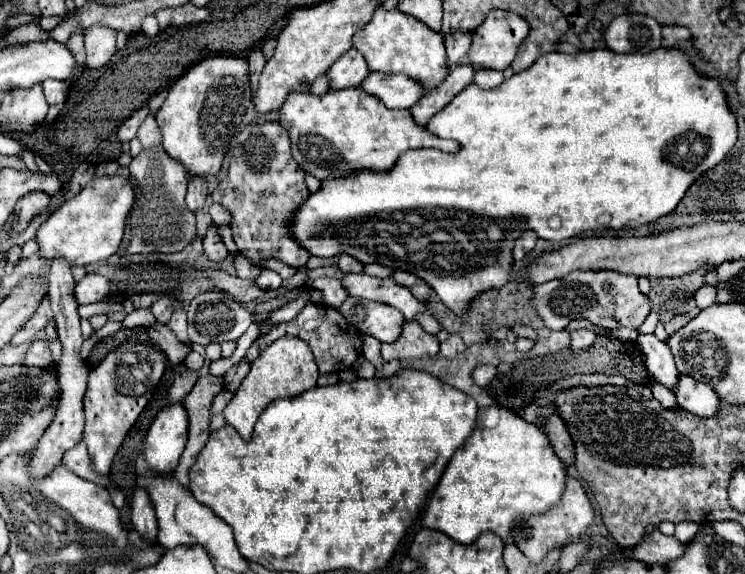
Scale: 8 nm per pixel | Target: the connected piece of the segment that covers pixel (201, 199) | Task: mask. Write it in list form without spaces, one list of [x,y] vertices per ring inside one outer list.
[[[190,177],[188,179],[188,195],[186,195],[186,205],[192,213],[200,211],[204,205],[206,205],[206,197],[208,197],[208,191],[206,191],[206,179],[202,177]]]

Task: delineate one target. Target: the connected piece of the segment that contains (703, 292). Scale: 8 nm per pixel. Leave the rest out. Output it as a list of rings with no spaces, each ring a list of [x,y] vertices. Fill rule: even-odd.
[[[702,285],[700,289],[696,289],[696,291],[694,291],[694,295],[692,295],[692,297],[696,299],[696,305],[698,305],[700,309],[706,309],[706,307],[714,305],[716,289],[714,289],[714,287],[708,287],[708,285]]]

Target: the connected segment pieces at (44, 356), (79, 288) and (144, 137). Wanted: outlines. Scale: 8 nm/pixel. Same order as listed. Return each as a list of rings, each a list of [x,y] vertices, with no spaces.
[[[34,341],[26,353],[24,365],[48,365],[54,363],[48,351],[48,343],[46,341]]]
[[[86,275],[82,281],[76,283],[74,293],[80,305],[104,301],[108,293],[112,293],[112,283],[108,277],[102,277],[102,275]]]
[[[150,113],[146,117],[146,121],[142,123],[142,127],[138,129],[138,139],[142,143],[142,149],[150,149],[150,147],[156,147],[160,143],[160,131],[158,131],[158,125],[154,121],[154,113]]]

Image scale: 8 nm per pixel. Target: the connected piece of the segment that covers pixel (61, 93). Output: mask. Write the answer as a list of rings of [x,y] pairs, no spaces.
[[[48,79],[44,81],[44,95],[46,95],[46,101],[48,105],[58,105],[58,103],[64,103],[66,99],[66,91],[68,91],[68,85],[64,81],[54,81],[54,79]]]

